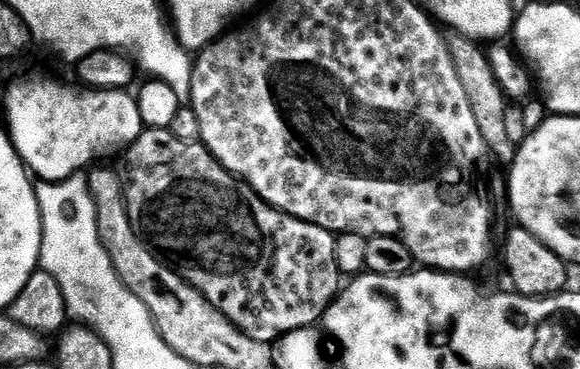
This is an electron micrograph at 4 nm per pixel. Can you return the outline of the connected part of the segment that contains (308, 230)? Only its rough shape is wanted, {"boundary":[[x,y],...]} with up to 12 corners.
{"boundary":[[203,143],[123,152],[138,234],[197,267],[254,341],[315,328],[333,232],[268,206]]}

